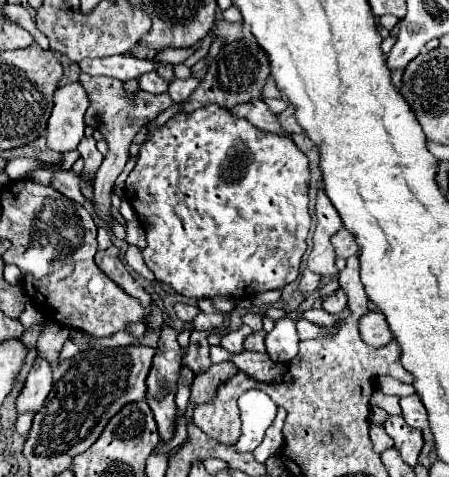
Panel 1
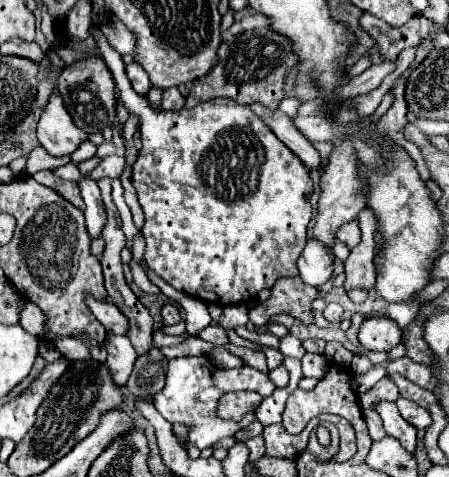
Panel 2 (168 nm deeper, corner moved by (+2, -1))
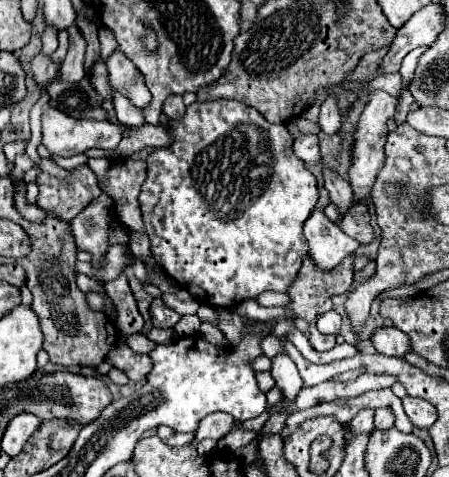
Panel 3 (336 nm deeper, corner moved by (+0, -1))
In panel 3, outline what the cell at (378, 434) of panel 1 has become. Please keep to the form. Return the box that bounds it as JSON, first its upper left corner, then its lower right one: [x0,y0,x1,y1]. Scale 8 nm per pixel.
[376,409,394,429]

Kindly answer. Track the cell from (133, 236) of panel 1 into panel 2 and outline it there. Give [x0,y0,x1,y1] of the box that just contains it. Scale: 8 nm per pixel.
[154,331,188,347]

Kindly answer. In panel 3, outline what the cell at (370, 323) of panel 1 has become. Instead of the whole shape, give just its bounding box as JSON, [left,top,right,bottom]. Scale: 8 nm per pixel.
[372,327,410,357]

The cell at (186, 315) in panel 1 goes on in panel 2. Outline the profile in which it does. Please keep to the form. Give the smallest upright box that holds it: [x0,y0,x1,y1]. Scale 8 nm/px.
[162,303,182,325]

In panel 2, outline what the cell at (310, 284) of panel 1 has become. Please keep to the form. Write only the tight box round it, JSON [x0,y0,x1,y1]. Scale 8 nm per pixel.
[298,235,334,287]

